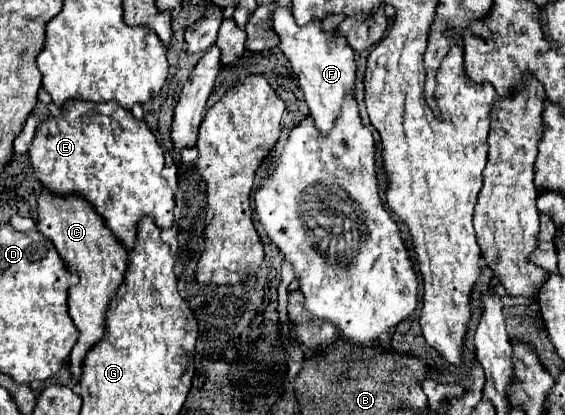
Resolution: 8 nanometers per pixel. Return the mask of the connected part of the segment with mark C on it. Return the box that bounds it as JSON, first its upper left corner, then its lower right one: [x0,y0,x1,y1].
[38,192,128,382]

